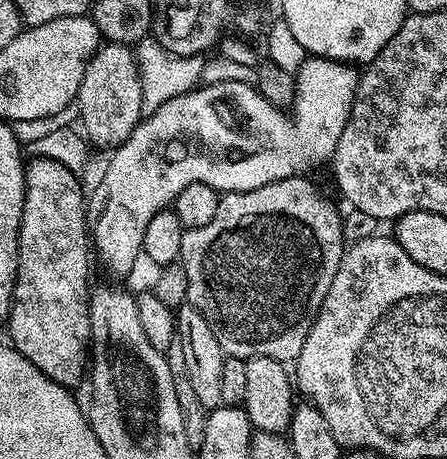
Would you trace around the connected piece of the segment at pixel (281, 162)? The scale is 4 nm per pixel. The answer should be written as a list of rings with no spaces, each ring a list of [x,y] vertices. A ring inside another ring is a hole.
[[[308,57],[307,61],[299,67],[294,75],[295,80],[295,100],[290,103],[291,118],[287,118],[286,109],[280,108],[276,103],[265,100],[258,88],[249,83],[241,82],[225,82],[213,83],[211,85],[200,85],[198,88],[191,90],[188,94],[181,96],[173,96],[169,100],[165,100],[161,104],[161,108],[157,108],[157,112],[146,115],[133,128],[131,137],[126,138],[121,145],[117,147],[117,152],[111,158],[111,170],[107,170],[103,174],[103,179],[95,186],[95,191],[89,194],[89,238],[93,243],[93,250],[103,257],[103,266],[111,274],[123,274],[127,270],[127,266],[131,266],[135,261],[140,261],[140,253],[143,249],[143,229],[149,228],[149,220],[153,220],[153,216],[157,216],[159,210],[168,209],[169,204],[174,203],[175,195],[181,192],[181,188],[189,188],[189,184],[200,182],[201,184],[209,184],[214,190],[226,192],[228,194],[236,194],[237,192],[249,192],[253,188],[261,188],[265,184],[273,184],[277,180],[285,180],[293,178],[304,173],[306,166],[319,166],[322,162],[330,163],[335,157],[335,149],[337,148],[337,140],[341,140],[341,132],[345,132],[345,124],[351,115],[351,105],[355,99],[355,89],[359,87],[359,74],[354,65],[346,62],[334,62],[332,58],[316,58]]]

